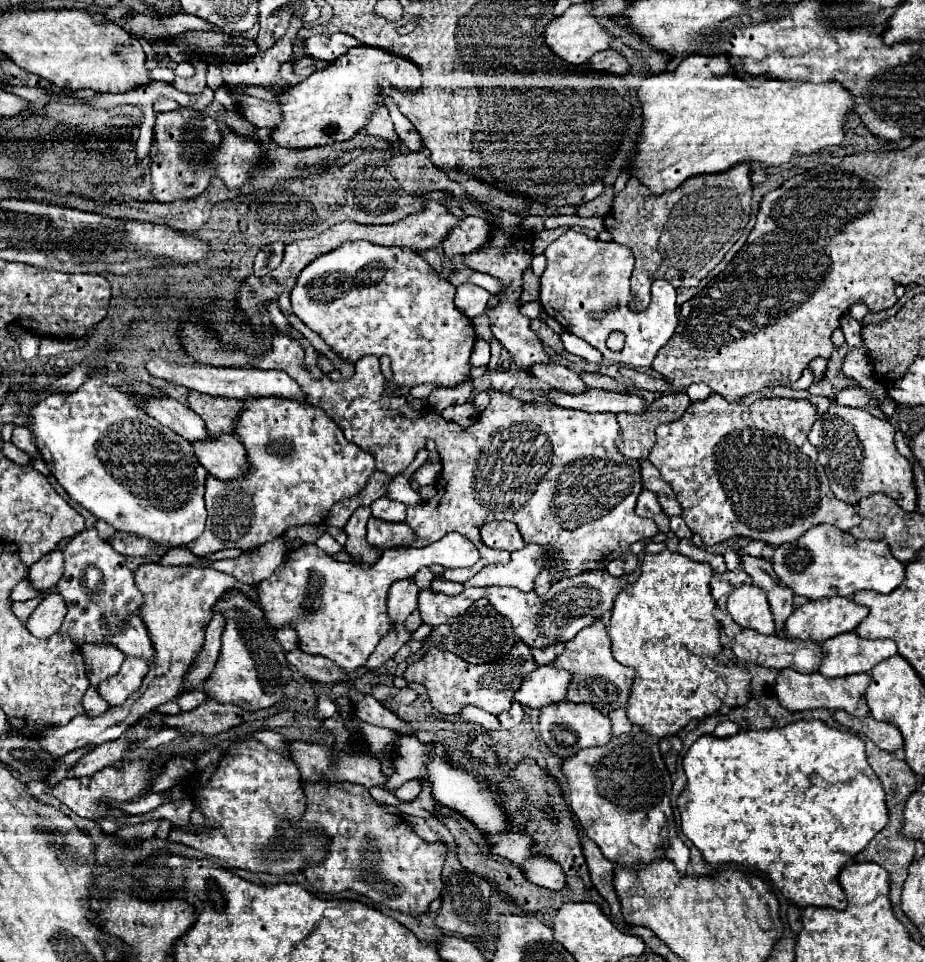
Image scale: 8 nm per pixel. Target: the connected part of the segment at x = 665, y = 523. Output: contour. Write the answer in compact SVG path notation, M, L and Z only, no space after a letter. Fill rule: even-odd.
M641 490L639 498L637 498L637 506L635 506L635 514L637 516L643 516L643 518L651 518L659 532L667 534L669 532L669 518L663 516L663 510L659 508L659 502L657 502L657 496L649 490Z

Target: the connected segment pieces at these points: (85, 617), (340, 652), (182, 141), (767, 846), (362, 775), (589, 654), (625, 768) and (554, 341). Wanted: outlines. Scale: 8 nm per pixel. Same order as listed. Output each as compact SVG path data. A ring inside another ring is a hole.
M97 528L75 534L63 548L65 574L57 588L67 600L67 616L61 632L67 632L73 640L107 644L105 630L101 628L101 616L107 618L107 634L117 634L125 622L125 616L139 612L143 594L135 586L133 572L125 564L125 556L117 554L107 540L101 540Z
M451 532L447 538L423 548L385 550L373 566L339 562L315 544L303 544L301 548L289 552L283 564L267 580L263 580L263 584L257 584L259 604L273 628L287 622L295 624L299 648L305 654L325 656L345 672L353 672L365 666L377 642L391 628L391 618L387 614L387 592L393 582L414 577L423 566L438 564L451 569L466 568L478 559L479 550L458 532Z
M177 108L173 112L157 114L153 126L155 148L151 152L151 182L157 202L173 202L177 198L195 198L199 196L213 176L211 168L203 168L203 160L211 148L219 146L221 132L217 122L205 112Z
M801 720L787 724L783 728L769 728L769 730L741 730L735 736L729 738L717 738L717 736L701 736L685 754L683 768L687 774L687 786L683 794L677 800L679 814L681 814L681 830L683 834L701 850L703 858L709 864L739 864L745 868L755 868L765 872L771 882L781 890L781 894L791 900L795 906L829 906L835 910L845 910L845 892L839 886L839 872L845 866L847 860L857 856L869 840L887 824L887 808L885 808L885 792L881 788L881 782L877 780L875 772L867 764L865 756L865 744L863 740L845 730L829 728L821 720Z
M291 740L289 742L289 758L297 764L303 782L355 782L369 788L381 786L385 788L387 776L381 772L381 762L375 756L351 756L345 752L337 752L325 744L311 744L305 740Z
M601 620L583 628L575 640L565 644L563 654L553 662L555 668L563 668L571 674L571 684L567 688L567 700L585 702L597 708L603 714L609 714L617 708L625 708L629 698L629 686L633 682L633 668L619 664L611 654L611 638Z
M633 728L629 734L613 736L605 746L585 748L585 750L579 750L579 754L575 756L565 758L561 770L567 778L569 806L573 814L579 818L583 832L599 846L599 850L607 860L623 866L639 866L639 864L649 864L655 858L663 856L663 858L669 858L679 872L687 872L689 848L677 836L677 826L675 826L675 816L671 806L673 782L661 758L659 742L653 736L641 732L639 728ZM663 844L667 844L669 848L661 852L659 846Z
M535 318L533 322L531 322L531 328L533 328L533 332L543 340L543 344L547 344L547 346L551 346L559 356L563 356L563 358L567 358L567 350L563 348L563 342L561 342L561 338L541 320L541 318Z

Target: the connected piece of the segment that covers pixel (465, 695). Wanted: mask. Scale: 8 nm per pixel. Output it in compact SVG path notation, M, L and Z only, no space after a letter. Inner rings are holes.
M447 626L433 628L433 646L423 658L407 666L407 670L403 672L403 678L407 682L413 680L413 682L425 684L429 690L431 704L443 714L459 714L465 708L465 704L477 706L495 716L501 712L507 712L513 704L515 690L519 690L519 684L523 682L523 676L537 668L531 656L531 648L527 648L523 642L517 642L505 660L495 660L489 664L467 664L459 656L439 648L439 642L447 636L445 628Z

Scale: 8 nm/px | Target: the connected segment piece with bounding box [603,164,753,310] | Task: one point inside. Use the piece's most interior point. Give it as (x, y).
(678, 236)

